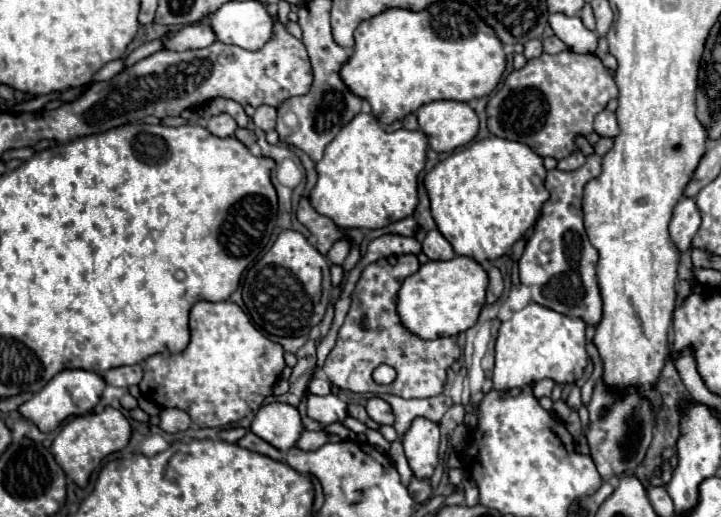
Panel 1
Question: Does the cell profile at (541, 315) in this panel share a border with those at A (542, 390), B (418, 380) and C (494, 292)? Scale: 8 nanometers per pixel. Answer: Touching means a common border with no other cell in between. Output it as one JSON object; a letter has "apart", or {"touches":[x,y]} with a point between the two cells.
{"A":{"touches":[546,378]},"B":"apart","C":"apart"}

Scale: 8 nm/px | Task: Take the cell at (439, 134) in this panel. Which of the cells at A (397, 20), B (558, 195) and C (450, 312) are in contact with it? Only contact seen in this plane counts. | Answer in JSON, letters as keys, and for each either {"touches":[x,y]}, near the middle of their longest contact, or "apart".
{"A":{"touches":[443,99]},"B":"apart","C":"apart"}

